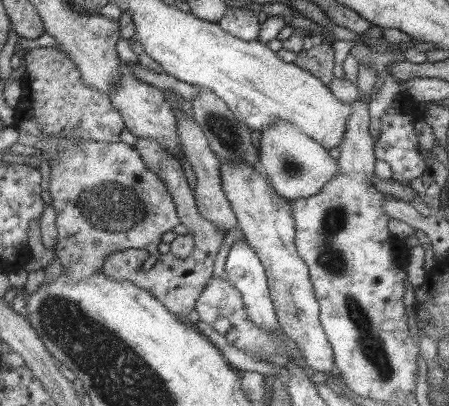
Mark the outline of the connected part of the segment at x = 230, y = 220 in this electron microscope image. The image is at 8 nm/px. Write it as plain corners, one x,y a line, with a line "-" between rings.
175,104
170,105
170,109
174,114
174,118
177,119
178,124
178,140
180,140
180,148
182,148
182,154
184,158
190,162
190,166
193,170
196,185
193,190
193,196
196,199
196,205
198,214
214,224
214,226
222,226
224,232
230,230
230,228
236,227
236,217
232,208
222,192
222,184
220,184
220,174
218,174
218,167
220,167
220,161
216,158
216,155
208,147
208,143
204,133
201,131
194,121
193,117
188,117
184,113
175,110
179,106

